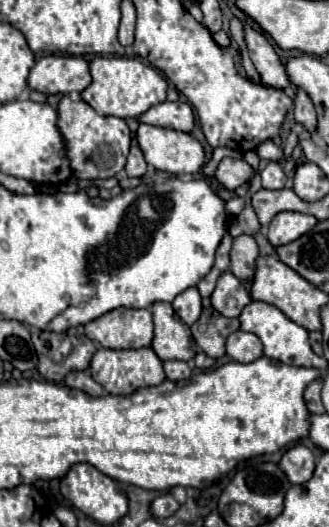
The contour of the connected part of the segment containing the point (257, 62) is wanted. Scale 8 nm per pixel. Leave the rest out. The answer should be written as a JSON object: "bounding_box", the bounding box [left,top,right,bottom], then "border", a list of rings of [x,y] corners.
{"bounding_box":[245,27,291,89],"border":[[[245,27],[245,39],[247,39],[251,61],[261,75],[261,83],[275,89],[289,87],[291,79],[285,71],[285,63],[279,59],[279,55],[275,53],[267,37],[263,33],[253,31],[251,27]]]}

